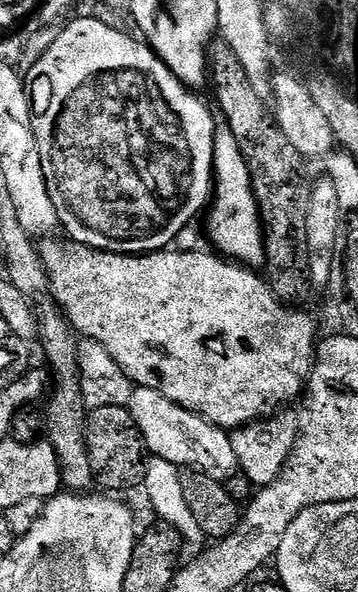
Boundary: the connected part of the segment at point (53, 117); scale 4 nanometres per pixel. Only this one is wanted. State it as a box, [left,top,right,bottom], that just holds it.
[27,18,218,254]

